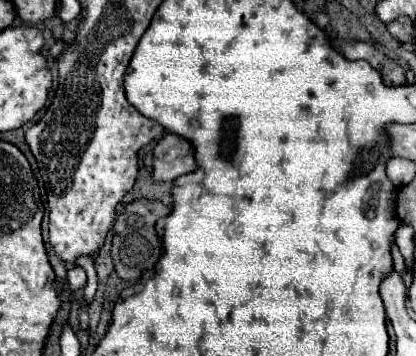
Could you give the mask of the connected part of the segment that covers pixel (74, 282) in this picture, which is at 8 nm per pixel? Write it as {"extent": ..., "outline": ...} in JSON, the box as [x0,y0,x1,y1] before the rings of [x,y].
{"extent":[68,267,86,291],"outline":[[[74,267],[72,271],[68,271],[68,287],[70,291],[78,291],[86,285],[86,271],[82,267]]]}

